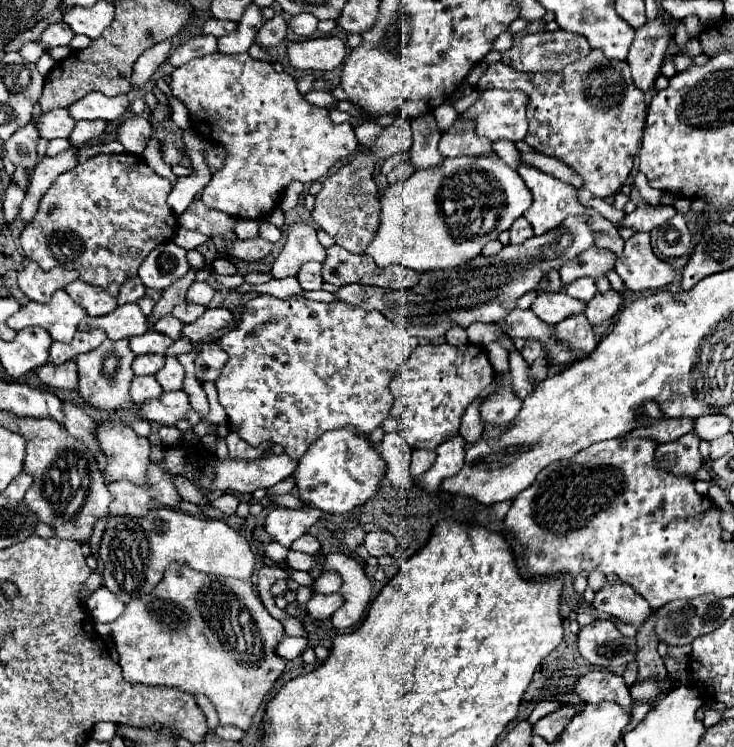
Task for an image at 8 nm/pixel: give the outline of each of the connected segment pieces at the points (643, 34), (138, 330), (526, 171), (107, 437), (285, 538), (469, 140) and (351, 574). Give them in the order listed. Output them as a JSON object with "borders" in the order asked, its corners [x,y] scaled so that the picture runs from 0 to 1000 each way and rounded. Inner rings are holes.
{"borders":[[[[892,25],[865,41],[865,55],[857,66],[854,84],[860,90],[862,111],[868,111],[868,119],[884,122],[890,116],[890,108],[895,106],[909,71],[909,60],[914,55],[914,39],[920,33],[922,28],[906,31],[903,25]]],[[[173,406],[162,408],[154,419],[140,422],[140,424],[116,424],[108,432],[110,443],[124,443],[124,440],[140,440],[149,454],[159,456],[168,451],[181,451],[181,448],[195,448],[203,443],[200,424],[192,419],[187,406]]],[[[710,213],[704,229],[726,261],[726,274],[713,290],[726,301],[729,315],[756,307],[772,288],[789,288],[797,282],[781,248],[762,242],[732,224],[715,221]]],[[[154,561],[135,564],[129,574],[135,601],[146,614],[146,622],[140,628],[143,641],[151,647],[170,639],[189,649],[198,647],[206,606],[203,590],[198,585],[189,585],[176,569]]],[[[416,676],[410,681],[391,681],[391,679],[375,679],[366,684],[361,697],[361,711],[375,719],[377,727],[386,732],[396,732],[396,727],[416,716],[416,711],[432,700],[435,695],[446,692],[451,687],[440,687],[437,681],[429,681],[426,676]]],[[[625,157],[601,181],[601,189],[598,189],[598,205],[606,210],[666,207],[669,202],[672,202],[669,189],[644,181],[644,165],[634,165],[634,159],[625,159]]],[[[448,740],[440,746],[443,746],[440,762],[443,764],[454,762],[467,772],[467,786],[462,794],[467,797],[470,807],[462,813],[459,821],[454,821],[451,834],[459,842],[475,842],[486,837],[500,807],[505,805],[505,780],[495,764],[495,756],[486,754],[484,748],[465,740]]]]}

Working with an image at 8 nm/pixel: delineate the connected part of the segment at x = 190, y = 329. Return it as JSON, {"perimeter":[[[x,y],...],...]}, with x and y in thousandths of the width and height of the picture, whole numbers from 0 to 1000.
{"perimeter":[[[282,414],[266,432],[249,438],[247,451],[255,451],[260,459],[274,459],[285,454],[293,443],[317,435],[317,419],[309,414]]]}

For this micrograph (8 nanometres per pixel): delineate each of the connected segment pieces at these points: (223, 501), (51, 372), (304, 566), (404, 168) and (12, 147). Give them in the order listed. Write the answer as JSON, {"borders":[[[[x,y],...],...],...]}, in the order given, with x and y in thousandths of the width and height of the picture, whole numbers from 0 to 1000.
{"borders":[[[[304,661],[302,665],[298,665],[290,673],[287,673],[293,681],[298,681],[298,684],[304,684],[307,689],[320,689],[320,684],[323,684],[323,676],[326,676],[326,671],[323,671],[323,665],[315,661]]],[[[99,481],[94,486],[83,486],[83,489],[61,486],[61,489],[50,491],[50,502],[53,502],[56,513],[61,513],[67,518],[80,518],[80,521],[102,521],[105,510],[108,510],[105,489]]],[[[394,738],[391,743],[391,756],[396,762],[407,762],[407,764],[424,764],[424,759],[429,756],[426,743],[418,740],[407,740],[407,738]]],[[[546,216],[546,218],[527,234],[527,240],[530,240],[530,245],[546,245],[546,242],[552,242],[563,229],[565,229],[565,224],[563,224],[560,216]]],[[[37,165],[34,170],[23,173],[18,178],[18,183],[12,183],[7,189],[10,210],[15,213],[15,218],[29,221],[34,226],[45,226],[53,218],[53,207],[48,202],[50,189],[53,189],[53,178],[45,165]]]]}

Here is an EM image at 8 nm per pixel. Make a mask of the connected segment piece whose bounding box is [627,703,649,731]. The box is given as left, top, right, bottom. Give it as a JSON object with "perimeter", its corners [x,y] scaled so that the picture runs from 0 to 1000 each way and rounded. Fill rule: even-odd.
{"perimeter":[[[871,941],[871,944],[865,944],[862,946],[862,965],[854,971],[854,979],[860,979],[865,971],[871,971],[876,963],[879,963],[879,954],[884,952],[884,944],[879,944],[879,941]]]}

